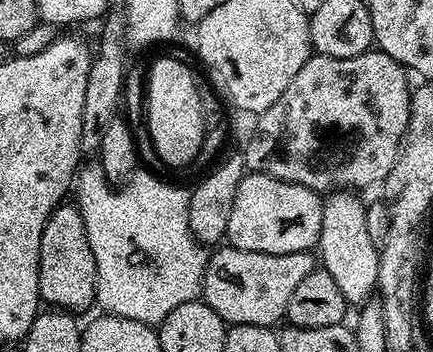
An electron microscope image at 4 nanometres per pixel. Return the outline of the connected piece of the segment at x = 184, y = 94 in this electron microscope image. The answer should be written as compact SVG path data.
M159 59L147 75L147 135L155 155L167 167L183 167L195 163L203 144L203 134L207 126L203 124L203 110L199 96L199 83L195 75L179 59Z

